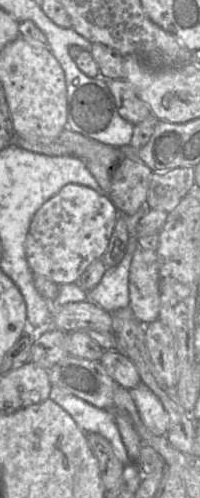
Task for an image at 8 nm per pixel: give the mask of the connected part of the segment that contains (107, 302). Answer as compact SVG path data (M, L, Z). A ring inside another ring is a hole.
M129 236L123 258L116 266L106 268L100 282L87 292L86 301L94 302L109 313L129 306L129 267L138 247L135 236Z

